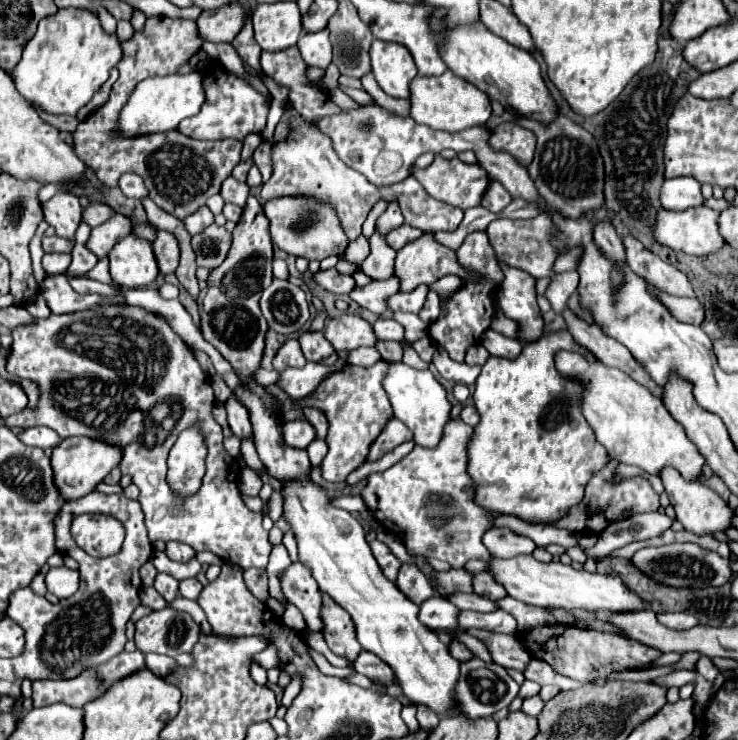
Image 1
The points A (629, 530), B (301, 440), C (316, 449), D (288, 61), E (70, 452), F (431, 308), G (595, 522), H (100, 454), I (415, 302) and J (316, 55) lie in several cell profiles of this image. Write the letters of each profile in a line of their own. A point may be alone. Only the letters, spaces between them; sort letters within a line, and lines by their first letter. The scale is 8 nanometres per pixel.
A
B
C
D
E H
F
G
I
J

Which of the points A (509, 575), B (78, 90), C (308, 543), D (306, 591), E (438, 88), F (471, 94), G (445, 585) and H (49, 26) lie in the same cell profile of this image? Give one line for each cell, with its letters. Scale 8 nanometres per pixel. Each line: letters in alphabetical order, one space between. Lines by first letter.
A
B H
C
D
E F
G

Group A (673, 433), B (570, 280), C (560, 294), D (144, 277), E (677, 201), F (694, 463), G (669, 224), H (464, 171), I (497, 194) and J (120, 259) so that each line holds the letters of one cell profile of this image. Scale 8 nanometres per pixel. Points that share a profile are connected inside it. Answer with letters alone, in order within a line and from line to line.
A F
B C
D J
E
G
H
I

